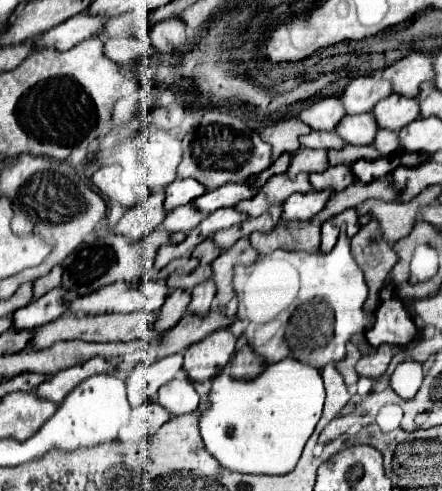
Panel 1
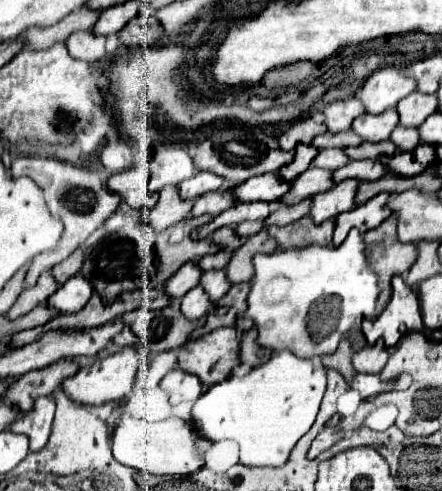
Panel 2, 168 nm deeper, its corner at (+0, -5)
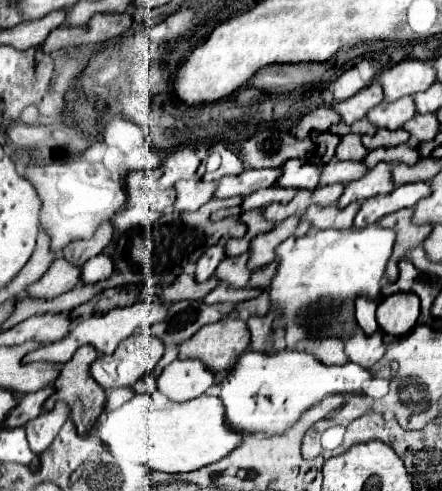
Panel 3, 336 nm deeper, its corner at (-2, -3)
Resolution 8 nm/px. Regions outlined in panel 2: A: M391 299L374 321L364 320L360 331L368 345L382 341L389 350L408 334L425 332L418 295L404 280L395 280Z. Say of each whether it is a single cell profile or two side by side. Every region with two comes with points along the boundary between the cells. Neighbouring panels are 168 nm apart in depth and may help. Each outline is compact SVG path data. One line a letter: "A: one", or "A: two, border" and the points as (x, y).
A: one

